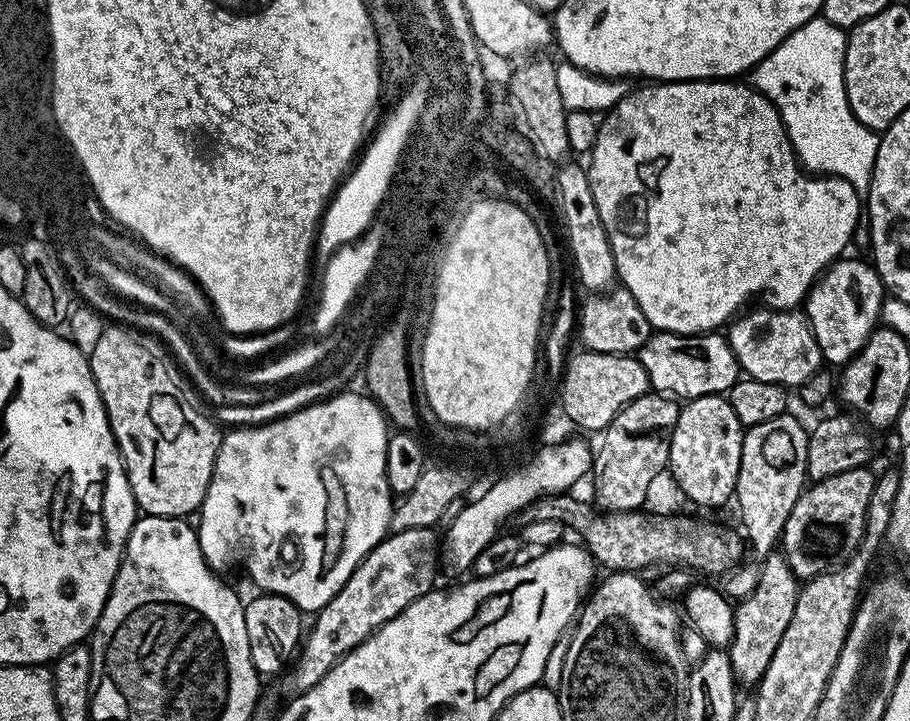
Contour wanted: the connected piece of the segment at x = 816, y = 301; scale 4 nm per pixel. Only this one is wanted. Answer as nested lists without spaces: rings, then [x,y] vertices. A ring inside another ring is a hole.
[[[841,258],[828,265],[820,273],[820,279],[812,285],[807,296],[804,297],[802,311],[807,316],[810,326],[814,330],[814,338],[820,347],[820,353],[830,365],[843,366],[855,358],[864,348],[865,342],[872,336],[872,332],[878,327],[878,321],[882,316],[882,309],[886,299],[886,289],[875,267],[867,259],[848,260]]]

